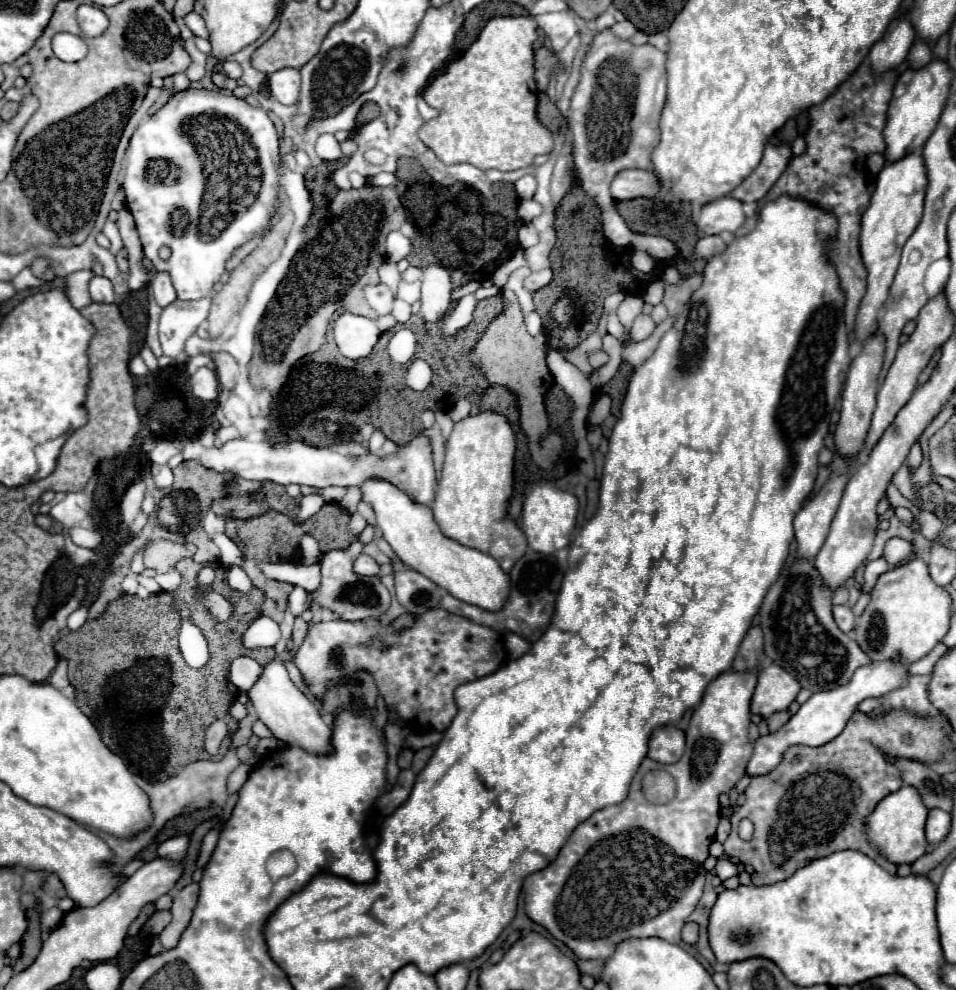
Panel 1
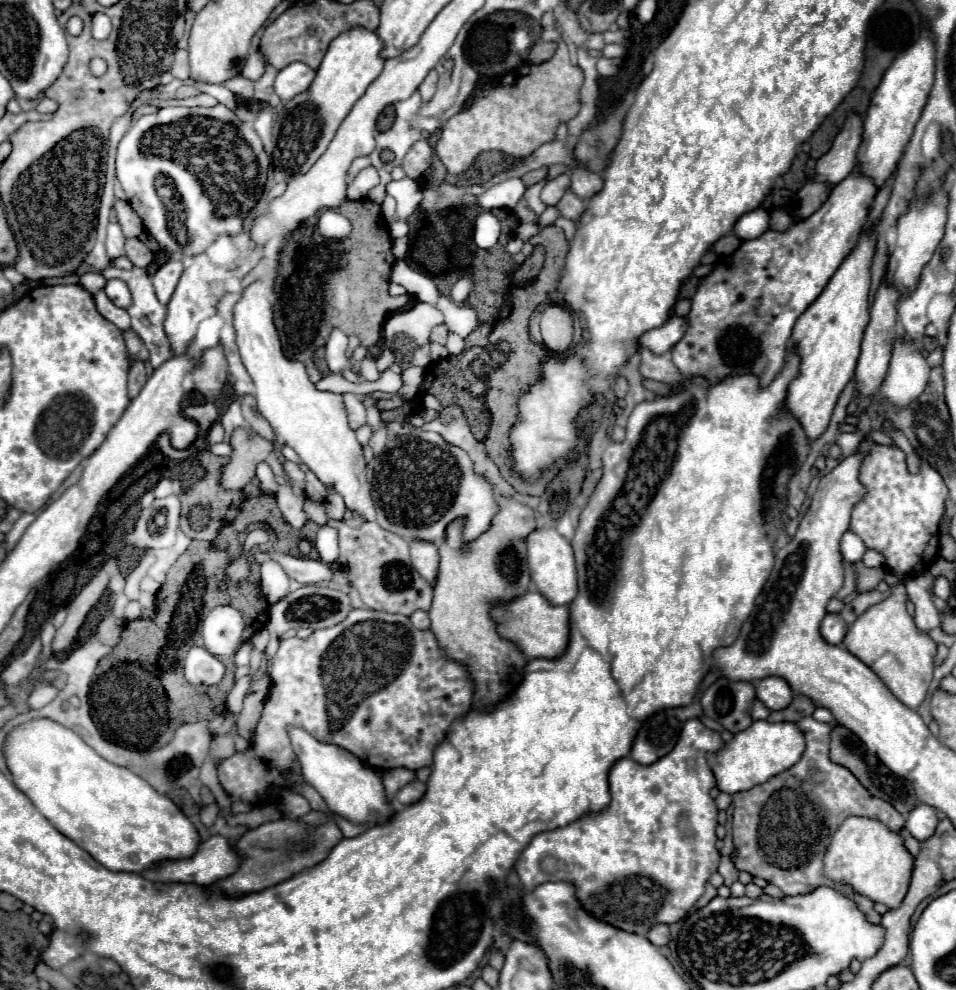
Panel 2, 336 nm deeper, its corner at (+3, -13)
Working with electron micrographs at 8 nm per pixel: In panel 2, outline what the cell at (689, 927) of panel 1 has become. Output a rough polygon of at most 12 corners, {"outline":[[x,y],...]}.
{"outline":[[654,924],[648,930],[648,940],[664,946],[670,940],[666,924]]}

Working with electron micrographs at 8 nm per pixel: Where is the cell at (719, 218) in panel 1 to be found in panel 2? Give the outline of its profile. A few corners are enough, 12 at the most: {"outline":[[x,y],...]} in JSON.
{"outline":[[756,208],[744,214],[734,234],[752,240],[768,230],[768,210]]}

